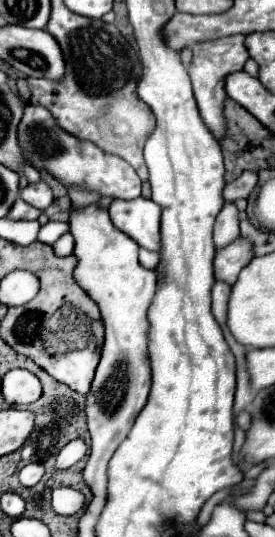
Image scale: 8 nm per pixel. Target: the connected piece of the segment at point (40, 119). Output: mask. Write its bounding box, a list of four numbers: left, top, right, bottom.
[18,104,142,200]

